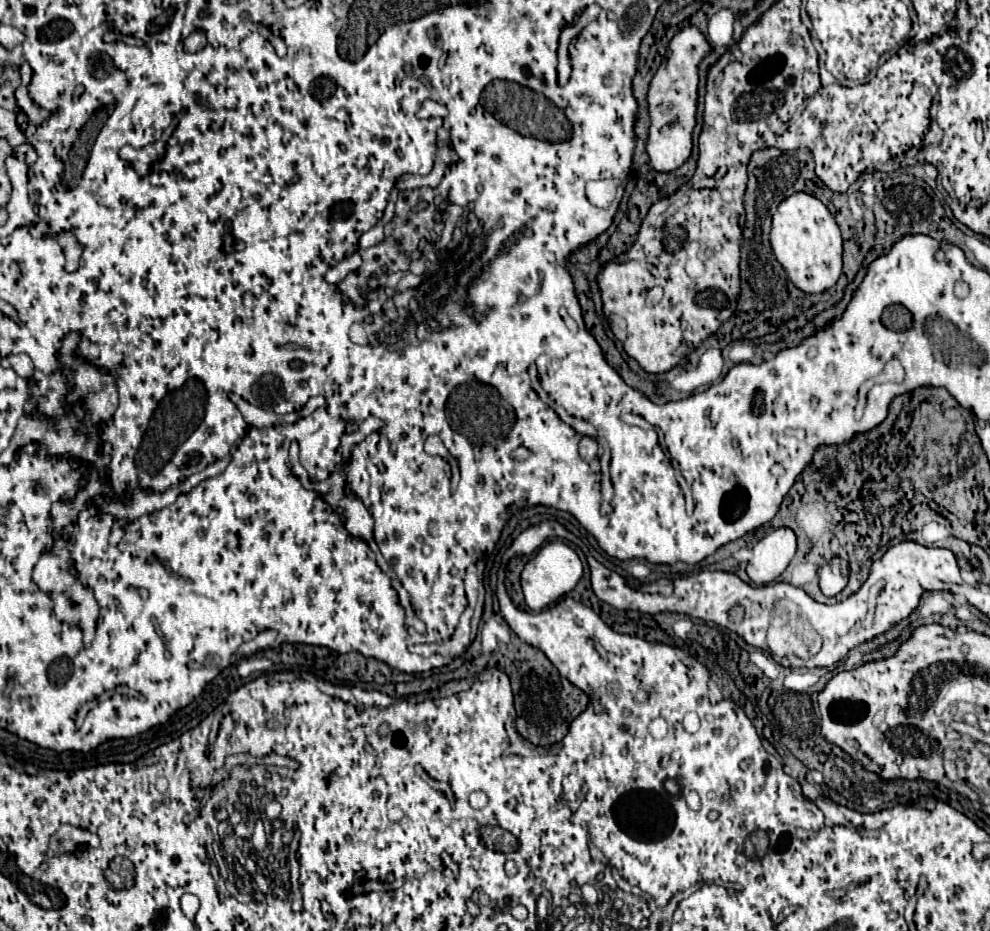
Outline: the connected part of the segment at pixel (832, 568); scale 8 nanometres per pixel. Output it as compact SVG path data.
M826 564L822 574L824 574L824 576L822 576L822 580L820 580L820 590L822 590L826 596L838 594L838 592L848 584L848 578L840 574L840 570L838 570L836 564Z

